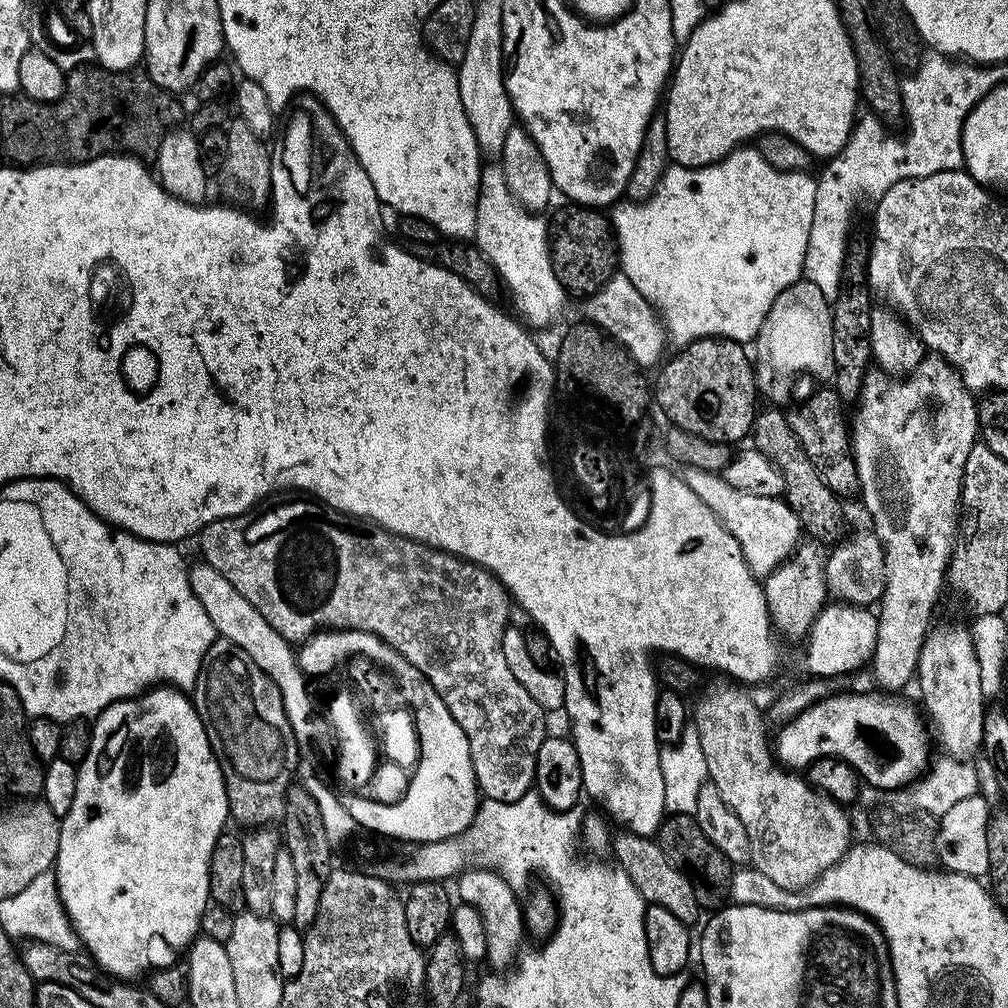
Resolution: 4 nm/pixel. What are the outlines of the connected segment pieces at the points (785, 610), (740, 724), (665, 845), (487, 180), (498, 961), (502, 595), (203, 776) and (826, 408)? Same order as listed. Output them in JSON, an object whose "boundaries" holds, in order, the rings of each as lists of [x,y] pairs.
{"boundaries":[[[[808,538],[796,545],[783,564],[778,565],[768,576],[763,577],[762,587],[768,603],[768,612],[777,633],[809,631],[810,625],[829,599],[827,583],[824,580],[826,548],[823,543]]],[[[724,678],[716,679],[720,680],[712,680],[709,684],[707,681],[695,697],[694,727],[702,742],[702,754],[706,754],[708,780],[718,790],[722,802],[726,802],[726,806],[739,818],[742,826],[746,826],[752,851],[751,867],[762,871],[775,885],[795,890],[807,889],[807,884],[814,883],[827,868],[835,869],[839,859],[853,843],[852,828],[844,817],[845,809],[812,787],[803,775],[785,770],[774,763],[770,736],[768,740],[764,724],[760,721],[760,708],[748,693],[751,691],[739,683],[729,682]]],[[[668,814],[660,824],[660,829],[656,831],[654,839],[666,854],[666,858],[670,858],[674,867],[692,883],[696,901],[699,902],[701,909],[716,910],[725,903],[729,895],[734,866],[722,855],[718,846],[714,846],[714,842],[710,842],[710,838],[702,834],[700,825],[695,815]]],[[[492,162],[492,164],[485,163],[481,167],[480,172],[480,184],[478,192],[478,202],[475,203],[475,234],[473,236],[473,241],[476,247],[484,257],[492,264],[492,269],[496,273],[499,281],[506,284],[507,288],[512,290],[512,296],[517,308],[522,312],[521,317],[533,328],[544,328],[550,325],[562,312],[564,308],[564,302],[568,299],[568,294],[564,291],[564,287],[558,282],[557,275],[554,274],[552,259],[549,256],[549,246],[548,246],[548,224],[547,221],[541,215],[532,213],[527,208],[521,206],[520,203],[514,198],[512,191],[508,186],[506,186],[505,174],[502,172],[502,168],[498,162]]],[[[472,866],[461,871],[455,884],[460,891],[459,899],[474,906],[482,914],[482,926],[486,926],[487,963],[492,963],[496,968],[504,968],[503,970],[511,969],[521,951],[520,943],[526,937],[524,909],[522,900],[516,897],[517,889],[499,871],[488,866]]],[[[292,500],[286,504],[276,504],[273,508],[261,507],[259,510],[245,512],[243,516],[231,516],[210,522],[198,536],[200,552],[204,555],[201,556],[203,563],[214,566],[214,570],[218,570],[218,574],[222,574],[222,578],[228,579],[230,586],[234,586],[234,590],[238,590],[238,594],[242,594],[242,598],[246,598],[246,602],[250,602],[250,606],[254,606],[254,610],[258,610],[258,614],[262,614],[262,618],[266,618],[266,622],[270,622],[270,626],[274,626],[274,630],[278,630],[278,634],[282,634],[282,638],[286,638],[289,642],[303,642],[321,630],[339,630],[341,628],[372,632],[378,638],[385,640],[395,652],[402,654],[402,658],[406,658],[406,662],[410,662],[410,666],[418,666],[418,670],[422,670],[422,674],[434,686],[434,690],[440,695],[442,702],[446,702],[450,714],[454,714],[454,722],[458,722],[458,726],[462,726],[462,730],[470,742],[470,754],[474,762],[477,781],[484,785],[492,784],[496,780],[496,788],[486,792],[487,799],[498,802],[518,802],[518,798],[533,791],[536,783],[538,750],[542,747],[544,737],[549,735],[550,728],[544,721],[546,709],[538,702],[534,702],[534,698],[530,698],[526,686],[522,686],[522,682],[518,682],[518,678],[514,678],[510,666],[506,666],[502,638],[510,626],[508,615],[511,614],[512,608],[514,612],[514,601],[508,591],[504,589],[503,582],[484,568],[472,564],[469,560],[463,560],[460,556],[452,556],[449,552],[443,552],[430,547],[429,544],[423,544],[405,536],[396,536],[393,532],[379,528],[377,524],[367,520],[357,520],[355,516],[335,512],[333,508],[326,507],[323,503],[312,500],[305,501],[301,503],[298,500]]],[[[156,686],[131,700],[114,702],[95,717],[91,729],[90,754],[86,754],[86,758],[78,766],[74,802],[70,802],[70,810],[60,820],[58,854],[54,865],[56,885],[62,906],[70,918],[72,929],[76,932],[83,951],[96,961],[99,968],[117,980],[136,982],[141,979],[140,975],[143,977],[155,969],[169,968],[171,964],[177,963],[179,956],[176,955],[179,952],[180,955],[187,953],[193,940],[201,935],[202,914],[210,903],[210,854],[214,850],[214,842],[218,842],[218,838],[226,830],[227,824],[224,823],[229,823],[230,820],[226,782],[220,763],[216,761],[216,755],[210,746],[210,738],[206,738],[202,718],[196,713],[195,704],[183,691],[171,686]]],[[[820,386],[817,392],[810,393],[793,412],[790,412],[788,425],[794,430],[802,450],[806,450],[806,458],[810,458],[810,462],[814,462],[814,470],[818,470],[822,482],[826,482],[826,486],[830,486],[830,490],[839,497],[852,498],[857,495],[860,483],[858,482],[856,460],[852,456],[850,426],[846,421],[846,416],[844,420],[844,410],[846,410],[846,404],[840,400],[835,388],[832,386]]]]}

